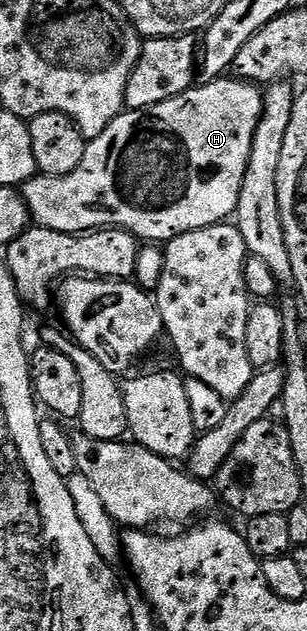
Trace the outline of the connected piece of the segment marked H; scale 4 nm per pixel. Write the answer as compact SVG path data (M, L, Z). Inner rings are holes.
M226 76L218 78L216 82L194 85L187 92L183 92L171 100L163 100L163 104L155 104L151 108L142 110L125 110L115 120L111 120L111 124L107 124L107 128L98 138L92 139L86 145L83 160L79 160L79 168L75 168L75 172L67 172L63 176L38 173L36 177L25 181L24 185L20 187L20 191L21 195L25 197L29 217L36 225L64 234L88 234L91 230L108 230L110 228L128 230L138 240L144 240L149 244L164 244L183 232L207 228L217 222L232 219L237 213L239 192L243 188L247 160L251 156L251 144L255 140L255 128L259 124L262 108L263 94L254 83L242 82L236 76Z

